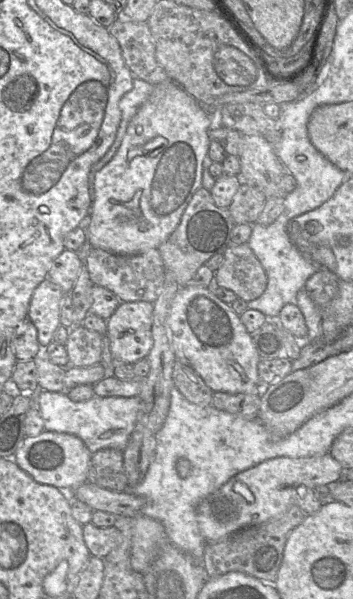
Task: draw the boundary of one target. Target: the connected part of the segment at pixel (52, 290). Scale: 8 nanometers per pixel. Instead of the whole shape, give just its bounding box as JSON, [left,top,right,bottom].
[28,278,65,348]

